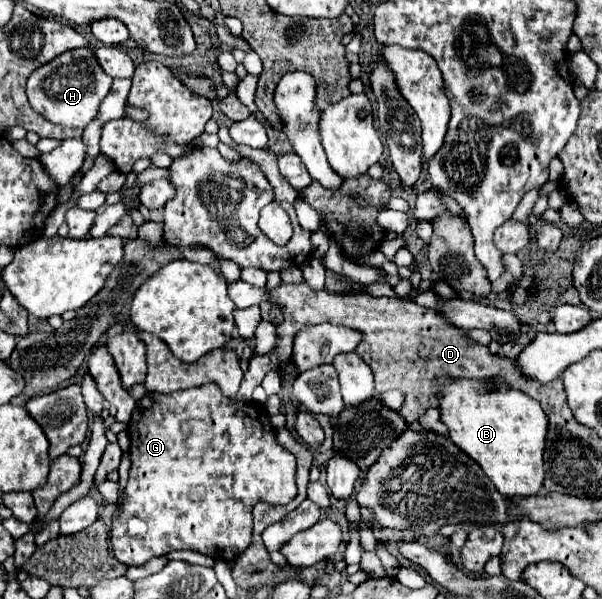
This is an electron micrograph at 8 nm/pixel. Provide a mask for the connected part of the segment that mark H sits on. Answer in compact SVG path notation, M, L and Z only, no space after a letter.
M75 49L33 71L27 81L27 97L31 107L51 123L85 127L97 117L99 103L109 93L111 81L113 79L101 69L93 49Z

